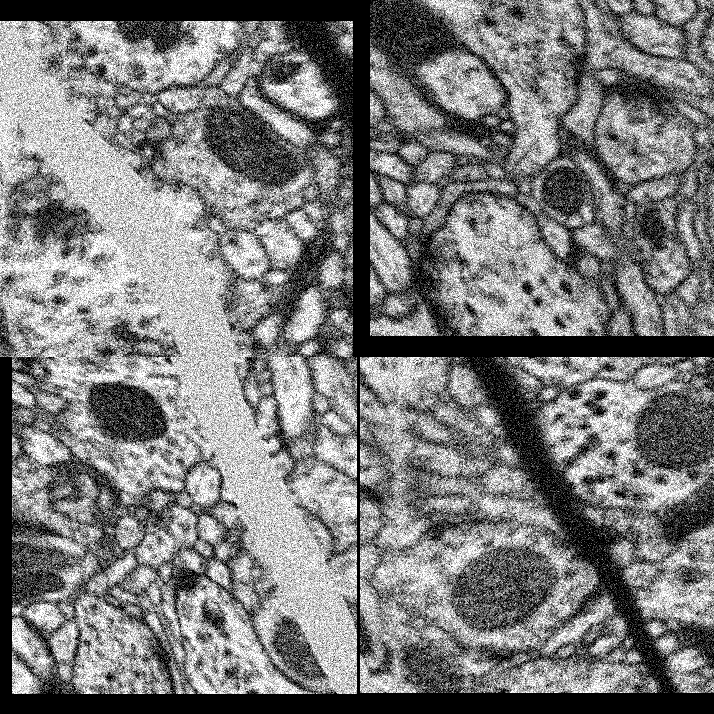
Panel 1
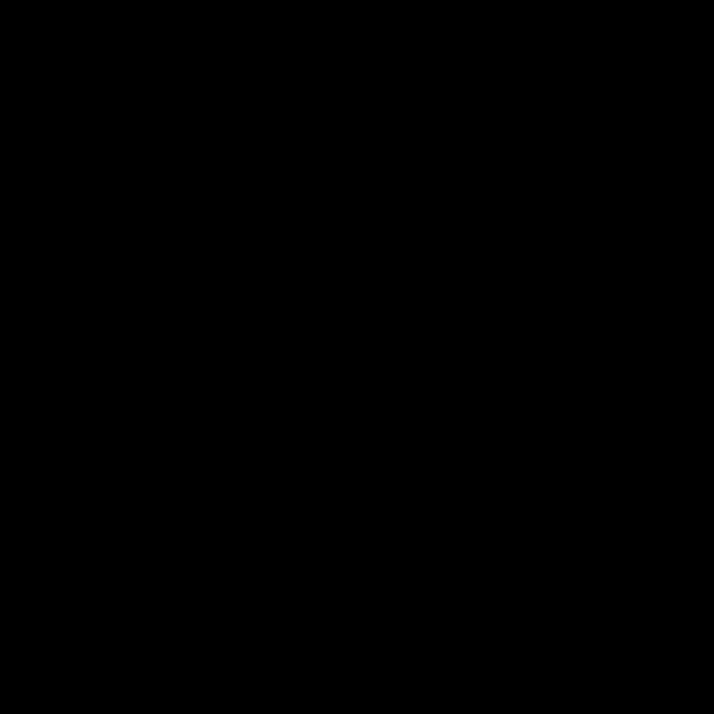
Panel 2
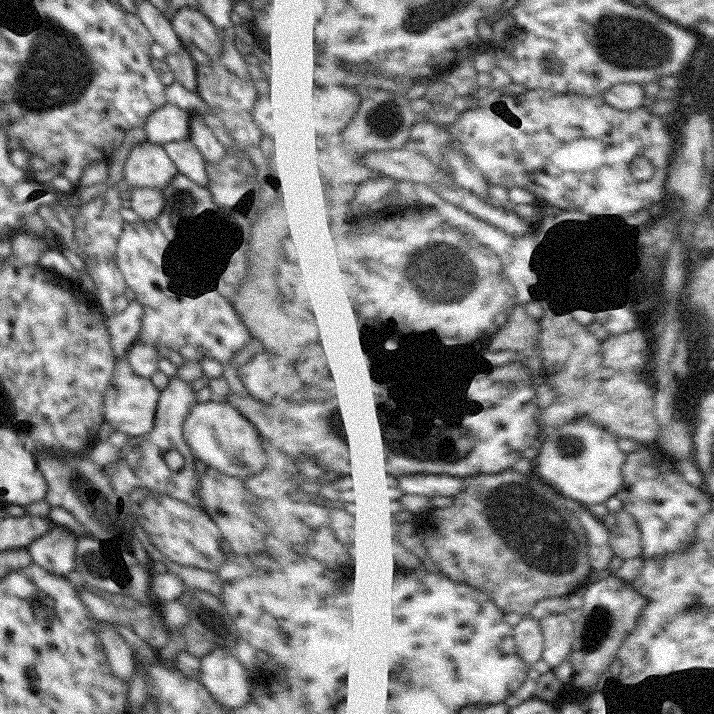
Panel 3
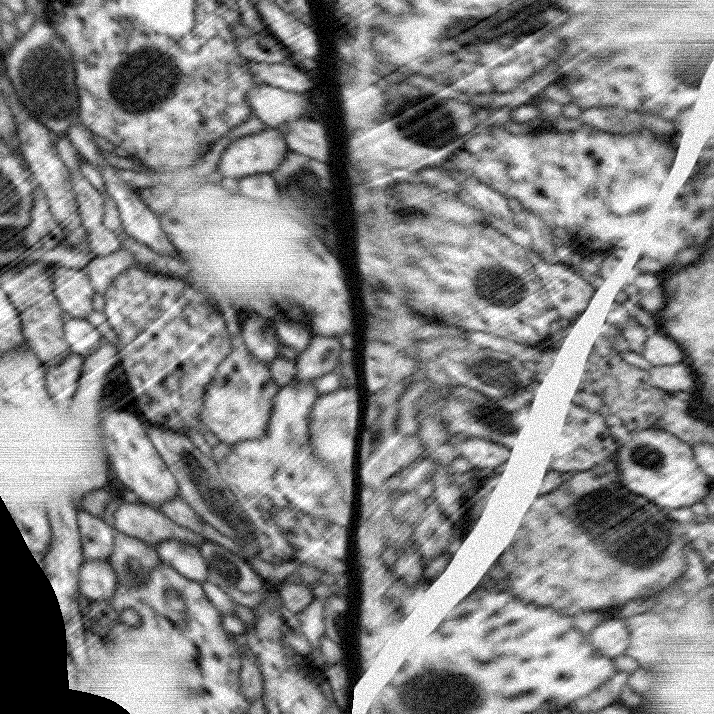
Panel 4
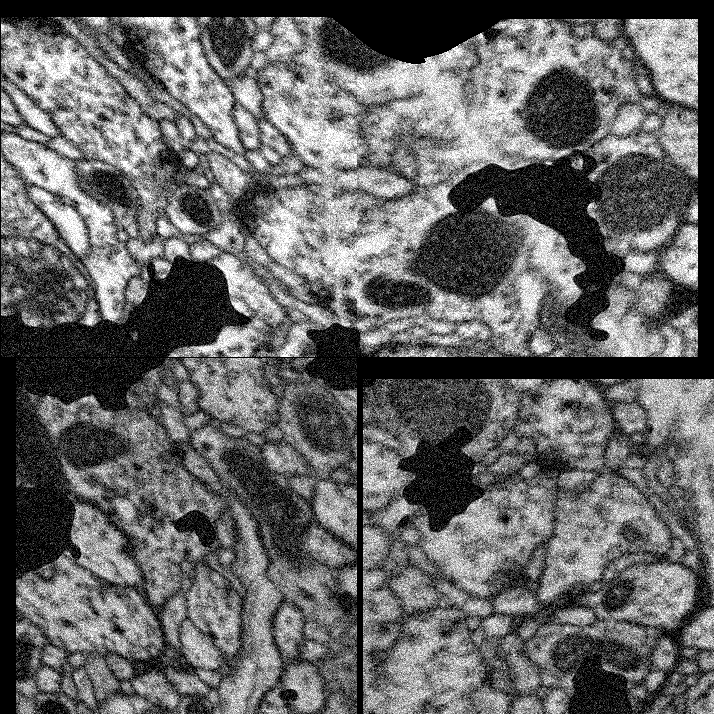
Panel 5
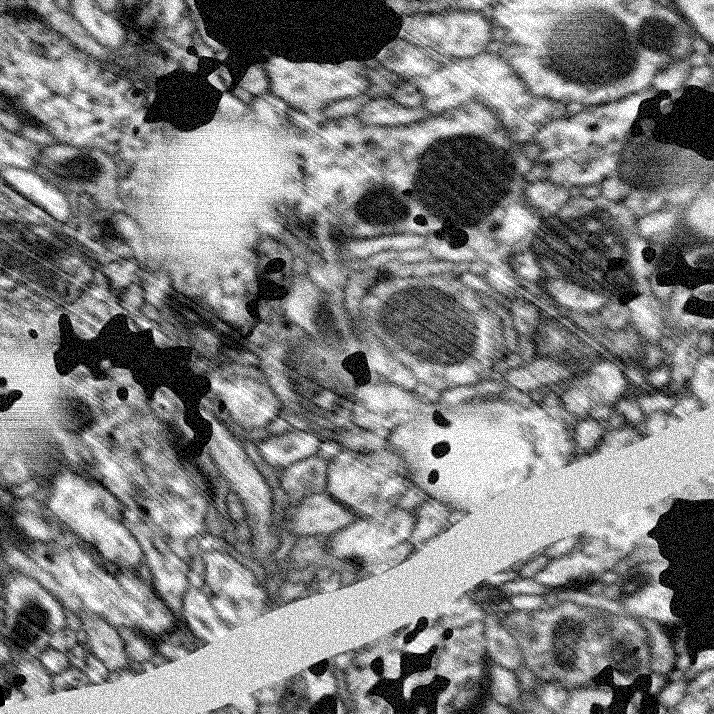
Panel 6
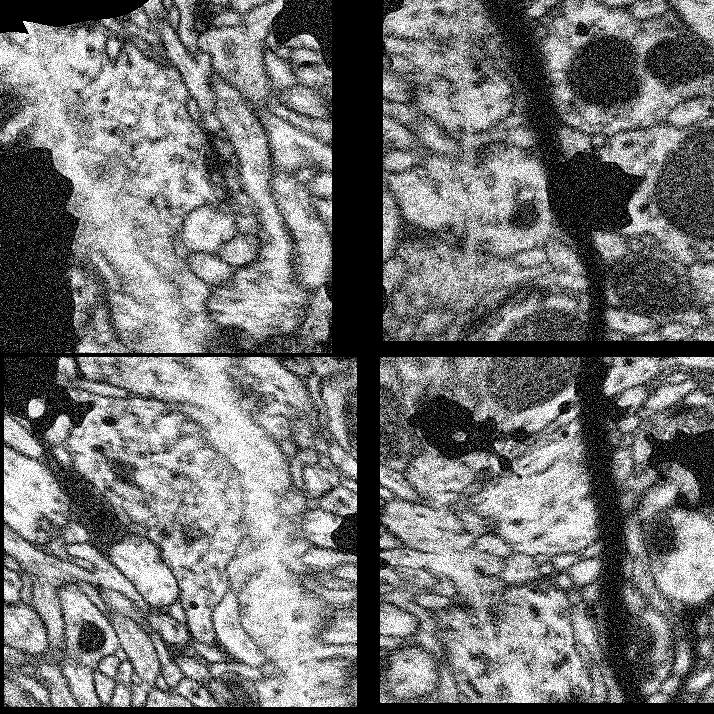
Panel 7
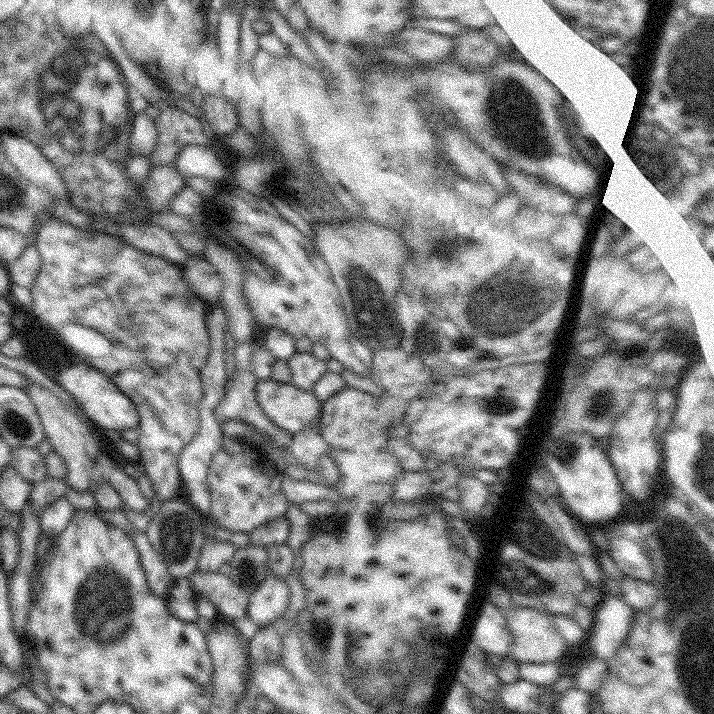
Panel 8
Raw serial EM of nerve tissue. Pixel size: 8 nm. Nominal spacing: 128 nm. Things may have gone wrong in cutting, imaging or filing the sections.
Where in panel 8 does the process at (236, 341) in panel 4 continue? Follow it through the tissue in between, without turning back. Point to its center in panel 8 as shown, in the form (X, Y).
(296, 412)

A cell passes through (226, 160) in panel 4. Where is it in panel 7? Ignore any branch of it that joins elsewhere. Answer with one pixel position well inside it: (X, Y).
(205, 230)

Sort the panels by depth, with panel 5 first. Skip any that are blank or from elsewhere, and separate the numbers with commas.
5, 6, 7, 8, 1, 3, 4

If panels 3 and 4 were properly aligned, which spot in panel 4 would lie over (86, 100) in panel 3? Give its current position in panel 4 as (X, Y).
(186, 89)

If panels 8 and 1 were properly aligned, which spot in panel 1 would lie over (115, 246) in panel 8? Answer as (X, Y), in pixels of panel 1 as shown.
(125, 610)

